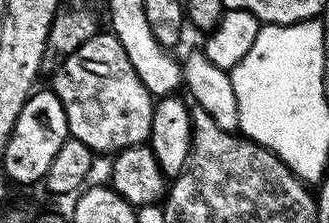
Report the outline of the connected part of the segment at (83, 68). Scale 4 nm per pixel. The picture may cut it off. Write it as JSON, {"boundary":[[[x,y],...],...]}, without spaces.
{"boundary":[[[97,32],[83,43],[58,66],[50,82],[51,91],[64,107],[69,137],[82,142],[93,153],[112,154],[121,148],[137,147],[151,137],[154,98],[111,32]]]}

